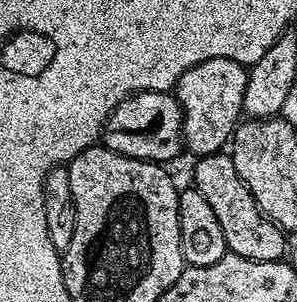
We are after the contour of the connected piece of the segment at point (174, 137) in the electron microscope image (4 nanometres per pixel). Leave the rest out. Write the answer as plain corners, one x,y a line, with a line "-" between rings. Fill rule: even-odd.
145,91
144,93
134,93
132,97
127,97
109,115
109,119
103,125
101,141
106,148
133,159
142,161
154,161
156,163
168,163
178,155
179,149
184,148
183,144
183,108
179,106
179,101
174,92
158,93
157,91

